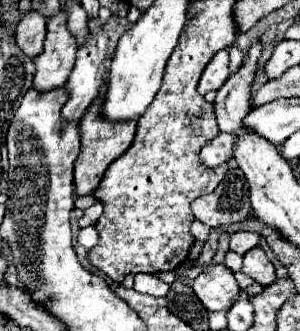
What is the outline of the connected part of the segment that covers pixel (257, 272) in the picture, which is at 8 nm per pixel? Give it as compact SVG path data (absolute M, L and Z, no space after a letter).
M255 247L249 253L245 253L243 259L245 261L243 261L243 269L241 271L245 275L249 275L251 279L255 279L263 287L269 285L269 283L273 283L273 279L275 279L275 267L271 265L271 261L267 259L267 255L265 255L263 249Z

